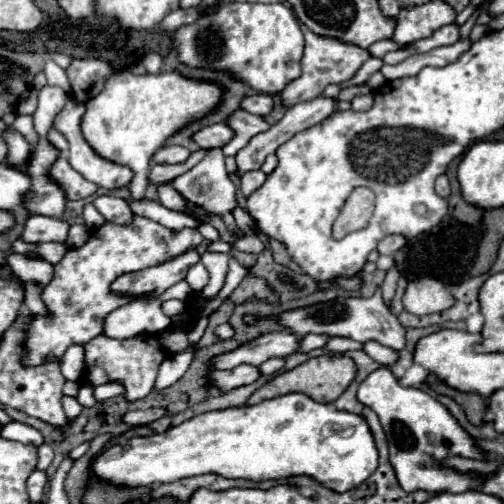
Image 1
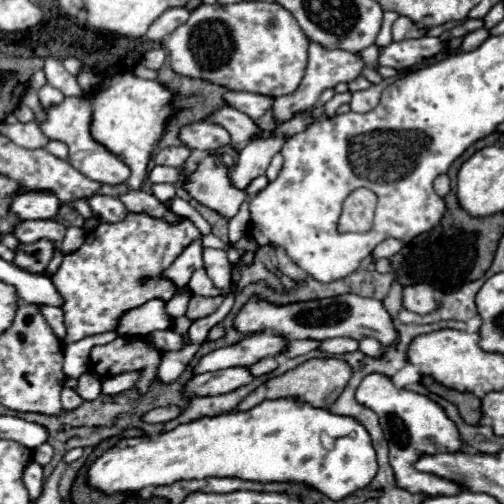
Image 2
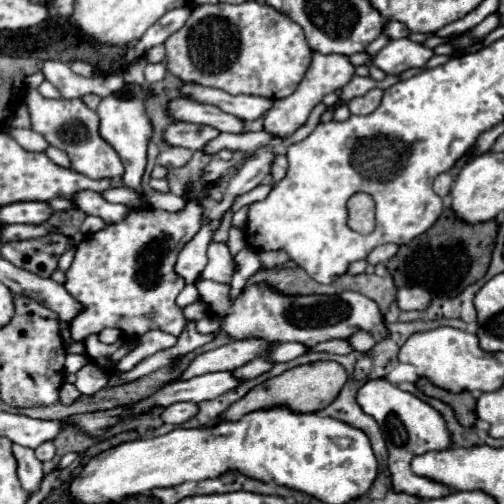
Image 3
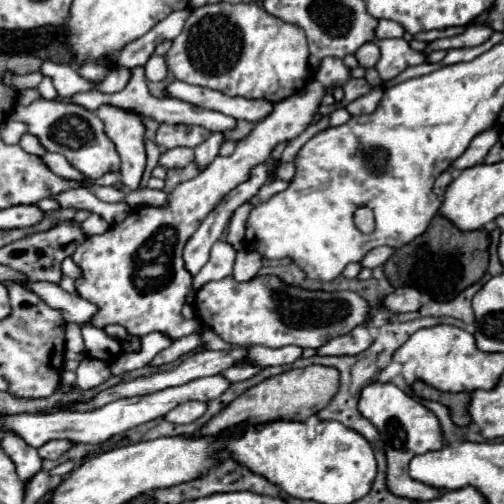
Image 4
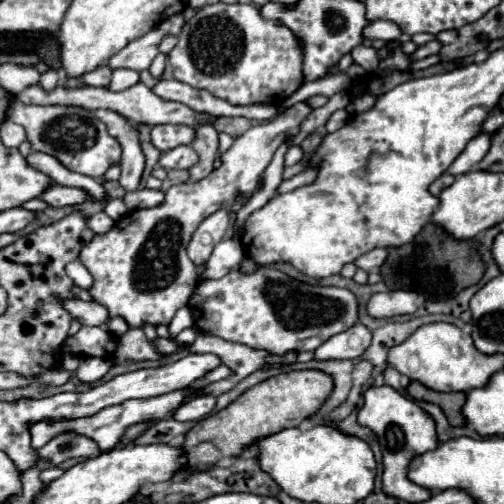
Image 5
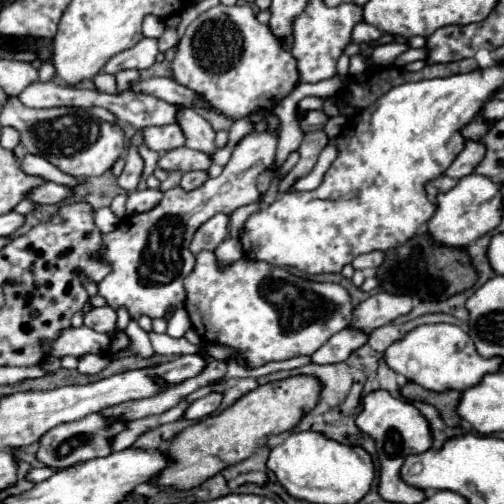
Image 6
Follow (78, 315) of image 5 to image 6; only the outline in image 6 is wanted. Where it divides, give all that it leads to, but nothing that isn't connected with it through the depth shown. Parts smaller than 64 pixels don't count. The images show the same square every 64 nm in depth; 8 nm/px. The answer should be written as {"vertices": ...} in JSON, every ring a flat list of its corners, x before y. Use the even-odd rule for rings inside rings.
{"vertices":[[108,306,90,308,88,312,84,312,84,324,98,330,98,332,112,334,114,326,116,326,116,312]]}

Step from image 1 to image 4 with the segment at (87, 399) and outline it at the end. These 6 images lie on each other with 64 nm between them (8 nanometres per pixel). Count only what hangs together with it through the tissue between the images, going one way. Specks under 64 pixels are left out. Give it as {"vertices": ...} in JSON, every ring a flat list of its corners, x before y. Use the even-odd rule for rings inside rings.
{"vertices":[[84,358,76,370,76,386,80,390,92,390,110,378,108,364,100,364,100,360]]}

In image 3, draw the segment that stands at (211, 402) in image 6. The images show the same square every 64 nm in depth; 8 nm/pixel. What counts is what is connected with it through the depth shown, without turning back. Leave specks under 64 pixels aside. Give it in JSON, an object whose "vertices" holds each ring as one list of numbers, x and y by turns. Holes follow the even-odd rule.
{"vertices":[[176,402,176,404,168,406,168,408,164,408,162,414,160,414,160,418,162,418,164,422,182,424,182,422,186,422,188,418,192,418,192,416,196,414,196,410,198,410,198,408,196,408,194,402]]}

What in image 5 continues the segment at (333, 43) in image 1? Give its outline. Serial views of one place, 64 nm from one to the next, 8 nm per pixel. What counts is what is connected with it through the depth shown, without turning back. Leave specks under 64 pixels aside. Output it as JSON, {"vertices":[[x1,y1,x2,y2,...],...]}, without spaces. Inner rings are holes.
{"vertices":[[298,102,278,112,272,120,252,126,234,140,228,152,220,154,220,168,214,168,210,176,198,182,172,186,162,204,134,210,124,216,124,220,118,220,110,232,94,236,78,254,78,260,94,276,94,282,88,288,94,302,102,304,110,318,122,316,130,328,144,328,146,324,168,326,174,314,188,304,196,286,198,272,186,256,186,246,194,230,206,216,222,206,236,212,246,202,234,200,238,192,246,198,254,194,256,184,278,146,300,132,300,124,310,112,312,106,308,102]]}

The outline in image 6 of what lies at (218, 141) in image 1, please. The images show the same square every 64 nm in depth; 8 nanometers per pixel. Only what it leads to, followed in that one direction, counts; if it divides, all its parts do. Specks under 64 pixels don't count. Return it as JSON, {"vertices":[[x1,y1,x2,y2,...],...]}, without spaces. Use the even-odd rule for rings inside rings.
{"vertices":[[168,124,168,126,154,126,144,130,144,142,150,150,156,150,160,154,174,150,178,146,184,146,184,132,178,124]]}

